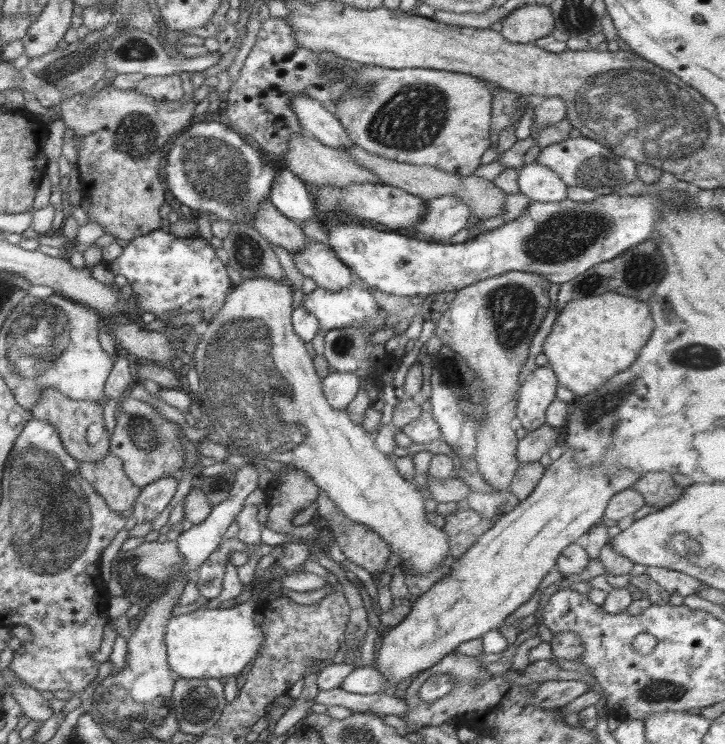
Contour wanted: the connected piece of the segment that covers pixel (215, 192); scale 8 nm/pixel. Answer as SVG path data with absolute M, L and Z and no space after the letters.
M216 121L197 122L177 133L172 140L167 156L168 164L163 171L164 181L176 201L190 208L192 212L205 212L213 219L228 222L230 225L252 224L261 205L270 199L271 187L278 173L269 162L270 156L253 148L251 141L243 137L229 125Z

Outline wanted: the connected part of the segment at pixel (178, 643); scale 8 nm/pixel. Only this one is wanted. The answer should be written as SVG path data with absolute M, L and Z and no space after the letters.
M256 584L256 596L251 597L250 599L242 602L235 607L229 607L226 609L221 609L220 606L218 608L206 608L200 607L197 610L194 610L190 613L180 614L179 616L170 617L168 619L168 624L166 625L166 630L164 632L164 643L167 647L167 662L170 666L170 669L179 677L181 678L188 678L188 679L208 679L208 678L216 678L220 679L221 677L230 677L230 676L237 676L238 674L242 673L244 667L246 665L250 665L250 661L258 656L261 647L263 646L264 637L261 634L260 629L258 628L258 624L254 624L254 611L256 610L257 605L260 603L259 598L261 594L257 591L258 585Z

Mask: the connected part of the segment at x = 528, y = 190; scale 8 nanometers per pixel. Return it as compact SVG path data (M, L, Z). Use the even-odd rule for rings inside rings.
M536 162L519 168L517 184L520 193L531 201L549 203L567 199L567 185L558 174Z

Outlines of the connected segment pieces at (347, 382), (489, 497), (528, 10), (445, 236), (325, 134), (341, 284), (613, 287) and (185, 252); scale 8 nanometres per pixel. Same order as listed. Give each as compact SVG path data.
M334 371L322 379L322 391L332 408L344 412L360 390L358 375Z
M470 490L467 500L469 508L488 520L494 520L494 523L520 502L509 490L492 494Z
M524 5L514 9L502 18L500 34L506 40L516 44L534 43L539 38L552 34L554 16L546 5Z
M442 196L426 200L425 206L428 212L426 217L413 226L419 237L448 244L452 236L467 228L471 213L460 200Z
M294 96L290 100L290 109L296 113L302 130L322 144L336 149L352 146L352 139L346 133L344 125L318 100L308 96Z
M307 240L306 248L292 254L292 259L298 271L329 292L342 291L354 283L350 268L326 244Z
M645 240L622 252L612 260L594 265L586 272L572 279L572 286L588 296L599 296L608 292L632 296L636 300L648 302L654 296L656 286L662 282L666 274L666 264L662 254L658 252L658 244L654 240Z
M160 229L150 232L130 241L123 253L108 262L106 267L110 267L115 275L126 277L132 286L134 311L147 318L157 318L161 314L175 316L202 309L202 324L208 324L235 286L225 271L225 265L214 253L214 247L200 233L189 238L177 238Z

